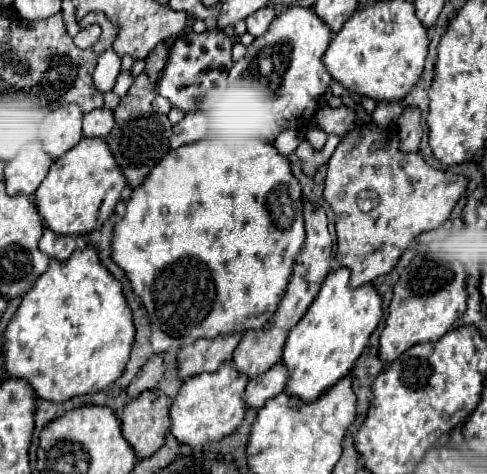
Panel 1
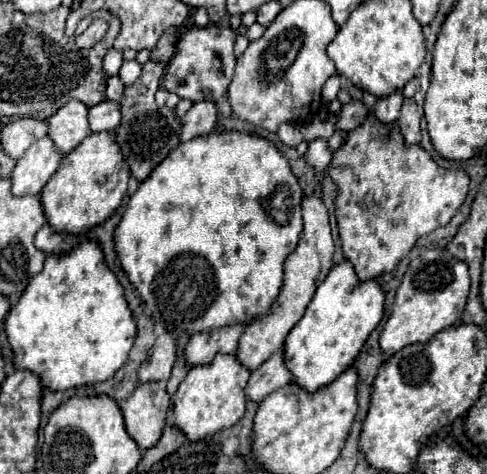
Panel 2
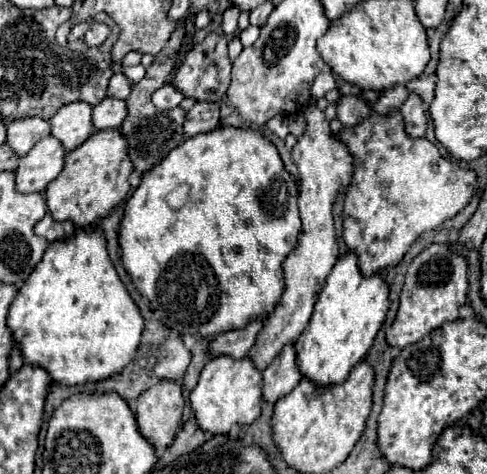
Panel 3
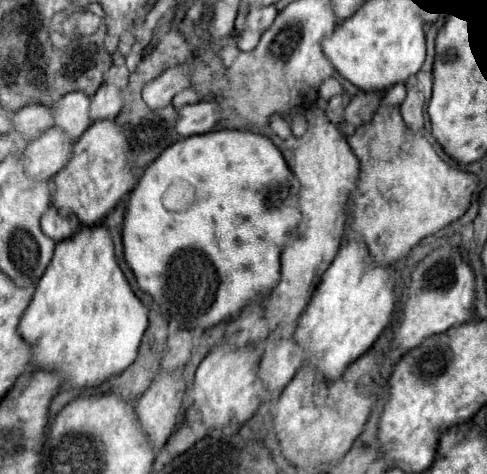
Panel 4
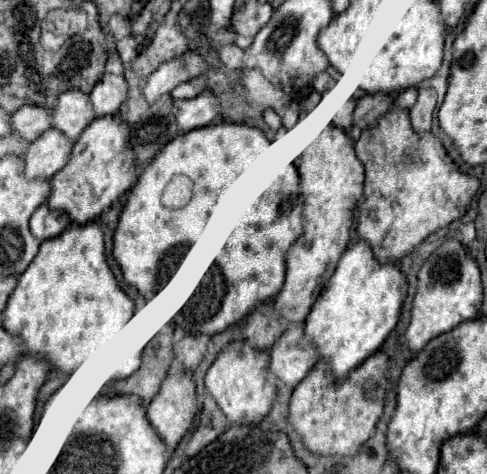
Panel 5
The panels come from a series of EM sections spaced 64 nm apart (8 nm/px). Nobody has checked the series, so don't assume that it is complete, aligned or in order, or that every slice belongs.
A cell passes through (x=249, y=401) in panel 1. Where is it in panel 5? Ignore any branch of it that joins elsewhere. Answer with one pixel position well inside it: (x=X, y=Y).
(x=292, y=356)

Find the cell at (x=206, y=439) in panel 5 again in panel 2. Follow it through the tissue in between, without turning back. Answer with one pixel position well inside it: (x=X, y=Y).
(x=171, y=440)

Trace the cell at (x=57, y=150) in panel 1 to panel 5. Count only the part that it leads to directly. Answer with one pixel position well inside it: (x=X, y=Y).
(x=74, y=113)

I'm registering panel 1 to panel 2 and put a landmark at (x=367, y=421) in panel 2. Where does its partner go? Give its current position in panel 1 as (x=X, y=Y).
(x=372, y=423)

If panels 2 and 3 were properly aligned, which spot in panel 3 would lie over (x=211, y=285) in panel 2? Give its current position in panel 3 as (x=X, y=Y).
(x=213, y=293)

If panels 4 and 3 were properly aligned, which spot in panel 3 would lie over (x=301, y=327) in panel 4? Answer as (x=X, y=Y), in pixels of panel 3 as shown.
(x=305, y=333)

